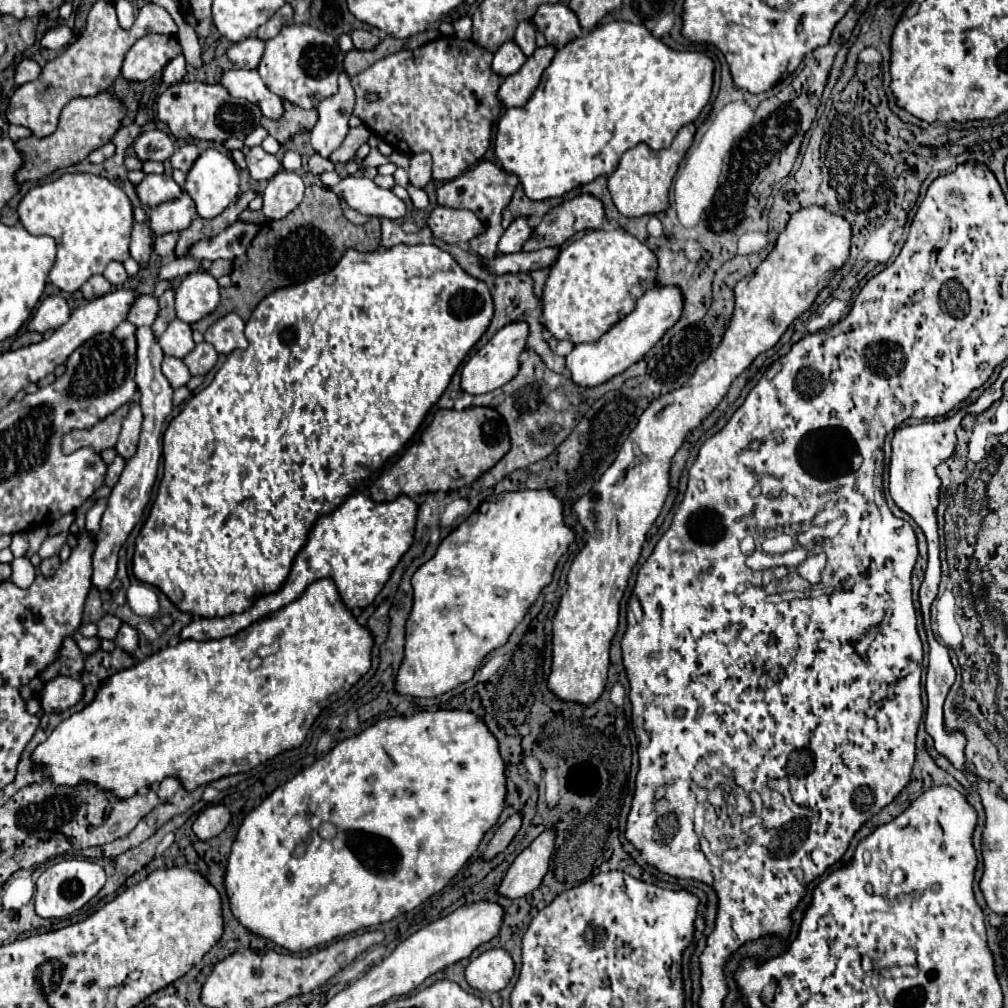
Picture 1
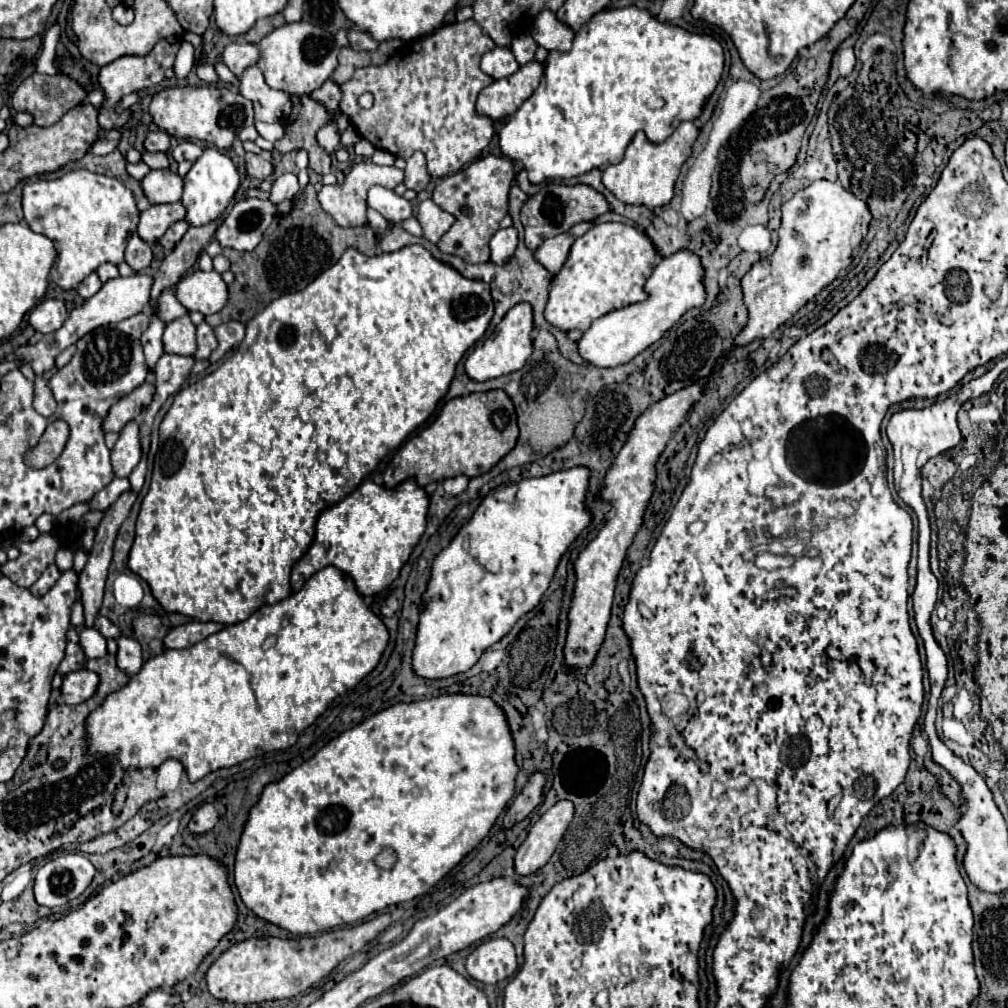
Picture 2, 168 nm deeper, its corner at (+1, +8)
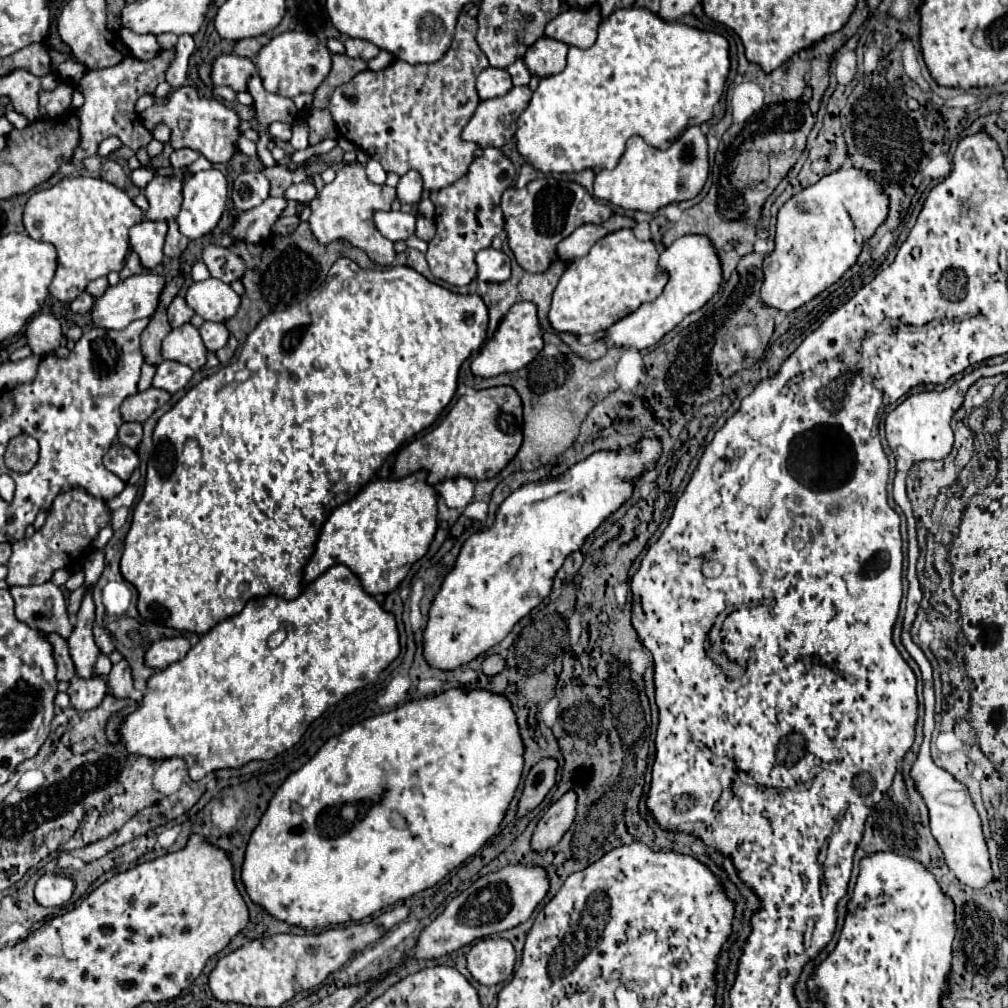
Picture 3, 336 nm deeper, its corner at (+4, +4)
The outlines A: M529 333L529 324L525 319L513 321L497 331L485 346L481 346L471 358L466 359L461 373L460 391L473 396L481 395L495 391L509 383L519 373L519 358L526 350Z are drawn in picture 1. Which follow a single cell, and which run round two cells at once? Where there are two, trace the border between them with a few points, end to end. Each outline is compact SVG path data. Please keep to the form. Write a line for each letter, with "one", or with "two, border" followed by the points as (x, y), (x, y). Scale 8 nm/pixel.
A: one

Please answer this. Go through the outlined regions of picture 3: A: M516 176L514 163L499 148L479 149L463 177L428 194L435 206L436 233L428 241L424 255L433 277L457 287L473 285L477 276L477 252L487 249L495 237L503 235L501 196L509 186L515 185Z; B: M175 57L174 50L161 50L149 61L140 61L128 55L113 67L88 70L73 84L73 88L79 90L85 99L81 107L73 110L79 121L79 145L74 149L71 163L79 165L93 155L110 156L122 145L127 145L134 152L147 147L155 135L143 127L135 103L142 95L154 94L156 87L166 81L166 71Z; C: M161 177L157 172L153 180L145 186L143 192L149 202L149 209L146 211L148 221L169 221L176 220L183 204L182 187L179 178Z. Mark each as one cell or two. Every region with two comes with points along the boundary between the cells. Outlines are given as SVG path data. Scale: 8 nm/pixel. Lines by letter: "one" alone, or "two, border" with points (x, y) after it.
A: one
B: two, border (123, 144), (114, 135), (109, 136), (98, 146), (98, 154)
C: one

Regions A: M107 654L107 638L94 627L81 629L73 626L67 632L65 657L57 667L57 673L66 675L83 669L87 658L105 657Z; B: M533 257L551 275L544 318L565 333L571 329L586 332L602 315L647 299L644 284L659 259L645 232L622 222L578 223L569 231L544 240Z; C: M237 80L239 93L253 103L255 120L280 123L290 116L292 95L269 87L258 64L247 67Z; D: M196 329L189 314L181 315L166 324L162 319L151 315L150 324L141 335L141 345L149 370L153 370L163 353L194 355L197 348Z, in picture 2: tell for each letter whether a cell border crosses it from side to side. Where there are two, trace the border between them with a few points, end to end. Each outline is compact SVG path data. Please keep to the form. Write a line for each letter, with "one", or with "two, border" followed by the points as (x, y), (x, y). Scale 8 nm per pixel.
A: two, border (79, 629), (78, 642), (87, 657)
B: two, border (592, 223), (591, 227), (569, 247), (564, 262), (551, 275)
C: one
D: two, border (165, 324), (161, 337), (162, 348), (165, 352)

